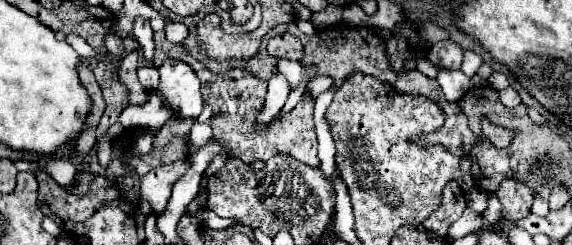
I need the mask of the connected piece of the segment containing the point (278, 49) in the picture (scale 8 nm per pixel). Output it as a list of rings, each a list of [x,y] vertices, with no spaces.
[[[285,32],[281,36],[275,36],[267,44],[267,52],[275,58],[289,58],[289,60],[299,60],[303,58],[303,44],[297,36]]]

